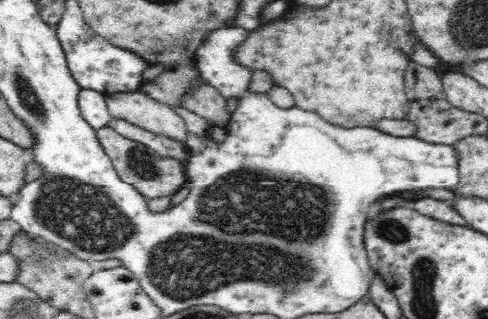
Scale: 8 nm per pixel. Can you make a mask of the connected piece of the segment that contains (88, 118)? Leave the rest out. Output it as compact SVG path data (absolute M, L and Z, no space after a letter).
M80 89L78 93L78 109L82 113L82 119L98 133L100 129L106 129L112 121L112 115L106 105L106 97L100 91L92 89Z

